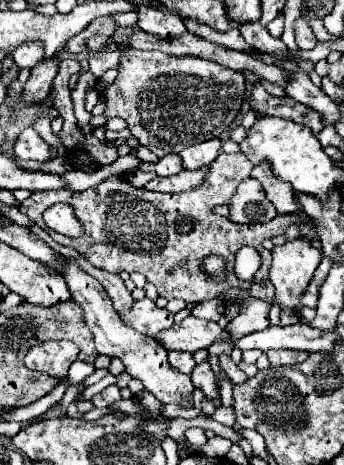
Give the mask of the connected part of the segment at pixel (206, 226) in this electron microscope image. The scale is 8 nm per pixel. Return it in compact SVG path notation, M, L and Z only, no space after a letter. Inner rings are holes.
M239 151L233 155L221 153L215 163L211 165L211 179L193 191L185 191L183 195L167 195L167 193L153 193L147 189L135 189L125 181L119 181L119 187L101 187L87 189L81 193L71 191L37 191L27 201L19 205L19 211L25 213L33 223L37 223L58 244L75 249L93 267L105 269L109 273L143 273L151 283L155 283L157 291L165 299L183 299L185 303L199 303L205 299L215 299L221 293L229 291L231 287L249 289L249 281L237 279L235 271L229 271L229 281L213 283L205 275L199 273L199 263L205 255L217 253L223 259L235 259L235 253L249 245L259 251L261 267L254 277L254 281L265 281L269 275L271 265L271 251L263 247L263 241L269 237L283 235L289 225L299 223L313 223L305 213L293 215L277 215L267 225L237 225L231 223L227 217L219 217L213 213L213 207L229 203L235 195L235 189L241 181L251 177L253 163ZM63 201L73 205L75 217L81 221L85 233L77 238L70 238L51 231L43 221L43 211L53 203ZM177 217L189 217L193 221L193 229L187 235L177 231Z

